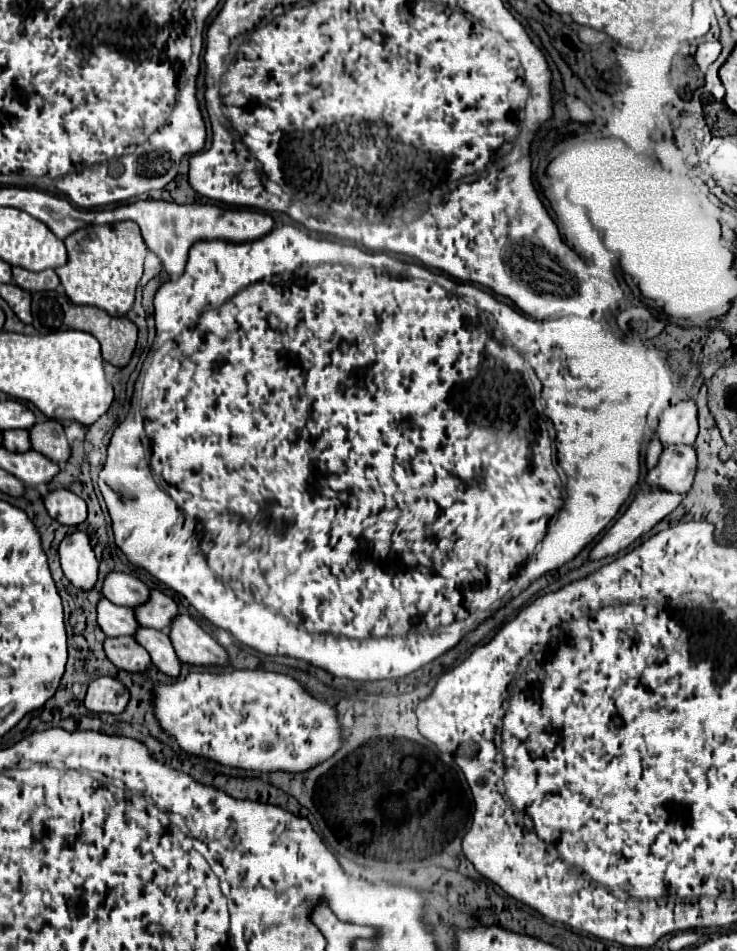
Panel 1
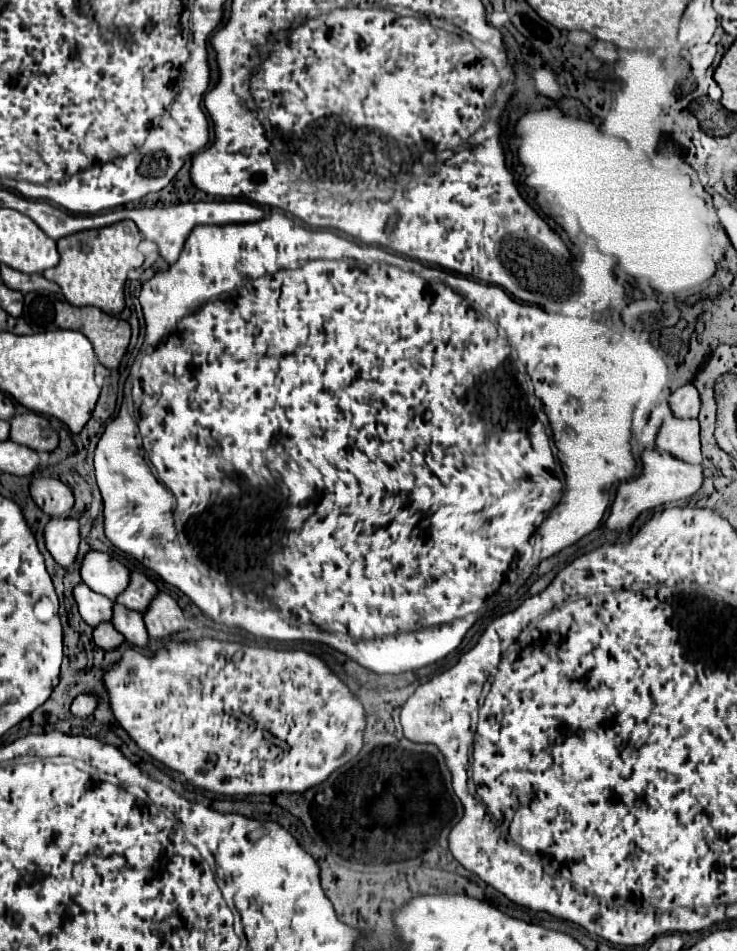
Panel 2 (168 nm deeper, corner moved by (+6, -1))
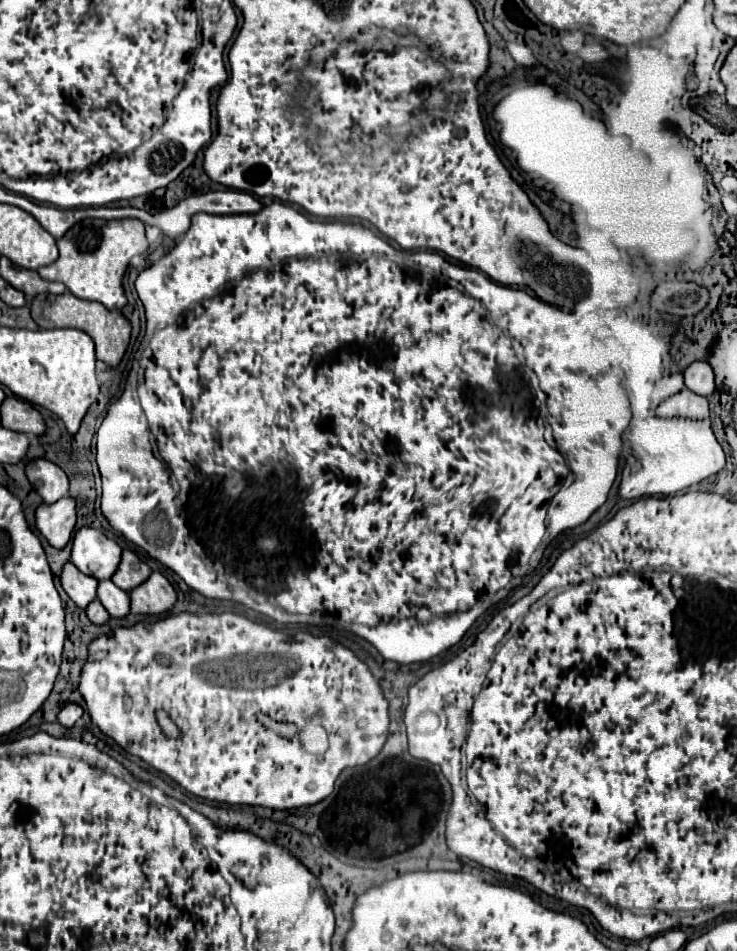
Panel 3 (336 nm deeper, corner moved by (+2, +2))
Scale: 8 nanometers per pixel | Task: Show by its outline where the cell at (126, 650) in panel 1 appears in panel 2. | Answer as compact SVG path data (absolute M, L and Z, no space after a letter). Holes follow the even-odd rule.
M101 623L93 629L93 641L103 651L115 651L125 639L111 623Z

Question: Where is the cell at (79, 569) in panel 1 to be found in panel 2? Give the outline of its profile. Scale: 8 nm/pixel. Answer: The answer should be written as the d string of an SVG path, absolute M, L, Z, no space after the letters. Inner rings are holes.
M51 519L45 527L45 545L53 559L67 571L75 567L79 553L79 523L75 519Z

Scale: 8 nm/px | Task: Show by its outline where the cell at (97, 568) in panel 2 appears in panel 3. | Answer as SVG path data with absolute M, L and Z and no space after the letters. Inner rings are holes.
M81 526L71 544L71 562L97 580L111 578L121 560L121 546L97 528Z

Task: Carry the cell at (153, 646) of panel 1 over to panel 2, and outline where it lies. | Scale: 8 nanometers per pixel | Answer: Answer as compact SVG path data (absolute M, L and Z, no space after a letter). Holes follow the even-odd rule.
M115 603L115 607L113 607L113 621L111 623L113 623L113 627L119 633L123 633L123 637L131 645L141 647L141 649L145 649L149 645L149 635L147 635L147 629L145 629L141 613L129 611L123 605Z

